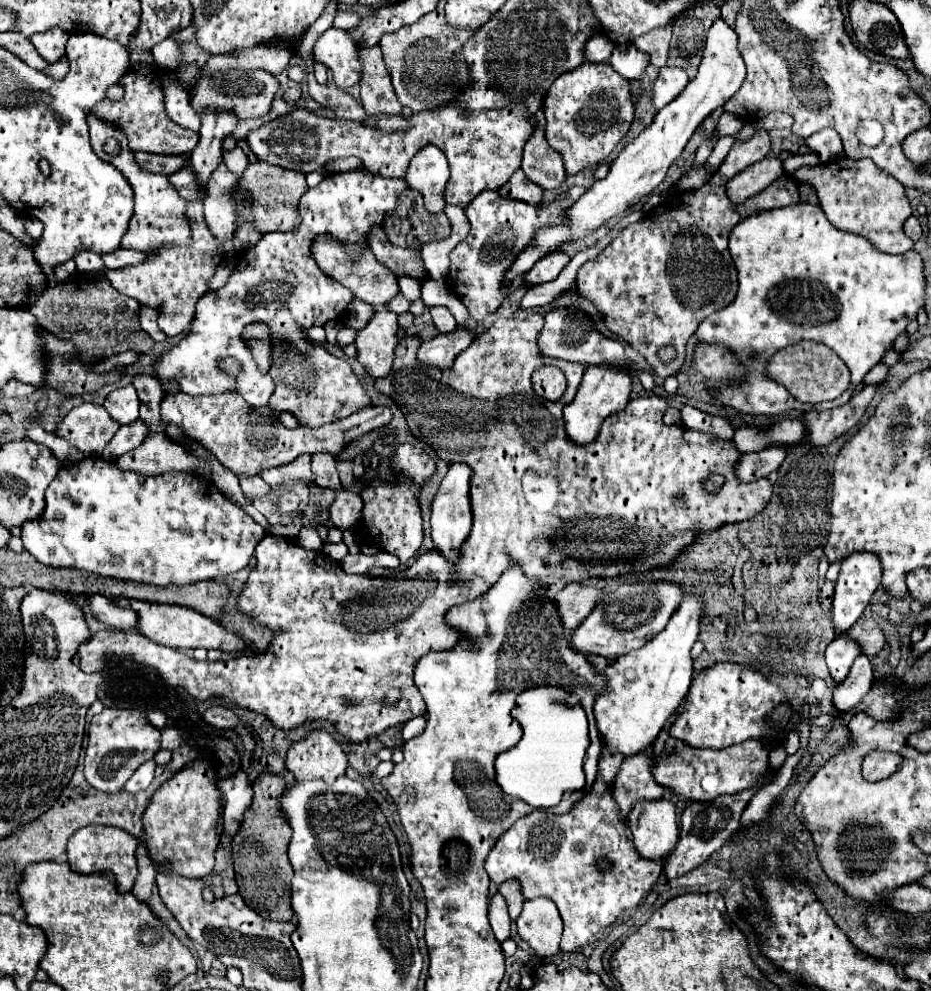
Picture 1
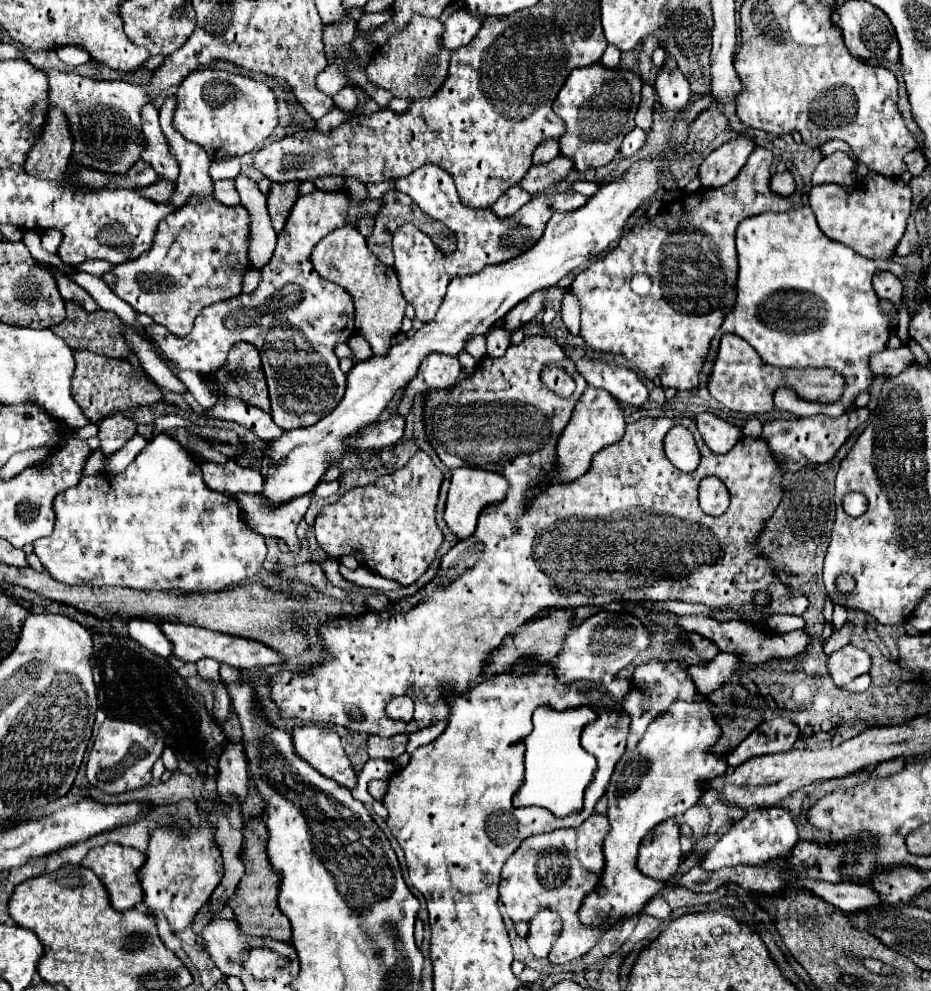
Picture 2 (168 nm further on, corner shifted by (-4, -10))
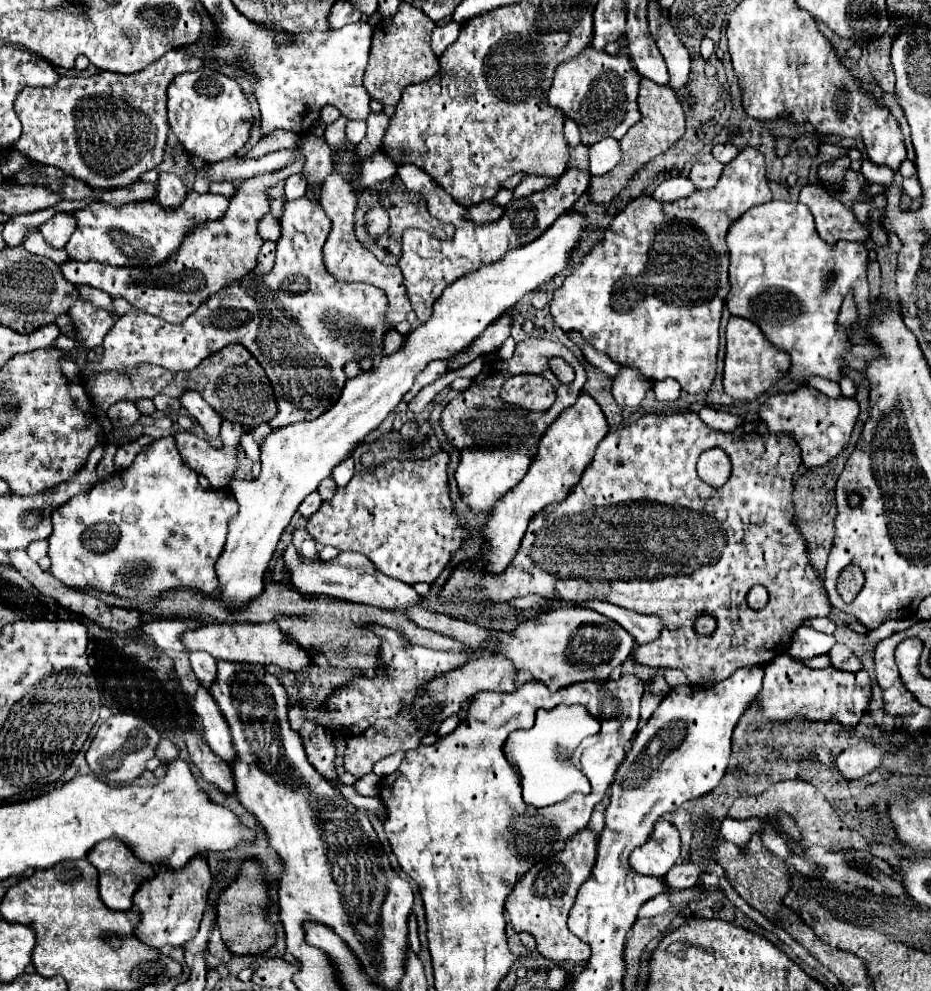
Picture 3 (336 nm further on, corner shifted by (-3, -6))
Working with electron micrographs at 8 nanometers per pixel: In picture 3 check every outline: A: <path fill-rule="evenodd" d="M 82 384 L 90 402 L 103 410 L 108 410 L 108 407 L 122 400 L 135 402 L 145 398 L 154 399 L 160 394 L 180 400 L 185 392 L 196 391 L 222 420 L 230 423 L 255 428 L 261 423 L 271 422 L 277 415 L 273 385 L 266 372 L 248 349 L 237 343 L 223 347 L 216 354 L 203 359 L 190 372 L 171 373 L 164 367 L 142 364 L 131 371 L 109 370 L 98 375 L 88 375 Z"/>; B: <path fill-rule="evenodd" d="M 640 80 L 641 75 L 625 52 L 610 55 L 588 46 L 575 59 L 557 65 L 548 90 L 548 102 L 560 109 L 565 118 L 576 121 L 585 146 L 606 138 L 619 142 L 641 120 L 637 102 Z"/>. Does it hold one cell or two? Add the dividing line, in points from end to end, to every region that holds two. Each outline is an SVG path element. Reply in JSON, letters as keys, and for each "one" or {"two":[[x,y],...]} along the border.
{"A":"one","B":"one"}

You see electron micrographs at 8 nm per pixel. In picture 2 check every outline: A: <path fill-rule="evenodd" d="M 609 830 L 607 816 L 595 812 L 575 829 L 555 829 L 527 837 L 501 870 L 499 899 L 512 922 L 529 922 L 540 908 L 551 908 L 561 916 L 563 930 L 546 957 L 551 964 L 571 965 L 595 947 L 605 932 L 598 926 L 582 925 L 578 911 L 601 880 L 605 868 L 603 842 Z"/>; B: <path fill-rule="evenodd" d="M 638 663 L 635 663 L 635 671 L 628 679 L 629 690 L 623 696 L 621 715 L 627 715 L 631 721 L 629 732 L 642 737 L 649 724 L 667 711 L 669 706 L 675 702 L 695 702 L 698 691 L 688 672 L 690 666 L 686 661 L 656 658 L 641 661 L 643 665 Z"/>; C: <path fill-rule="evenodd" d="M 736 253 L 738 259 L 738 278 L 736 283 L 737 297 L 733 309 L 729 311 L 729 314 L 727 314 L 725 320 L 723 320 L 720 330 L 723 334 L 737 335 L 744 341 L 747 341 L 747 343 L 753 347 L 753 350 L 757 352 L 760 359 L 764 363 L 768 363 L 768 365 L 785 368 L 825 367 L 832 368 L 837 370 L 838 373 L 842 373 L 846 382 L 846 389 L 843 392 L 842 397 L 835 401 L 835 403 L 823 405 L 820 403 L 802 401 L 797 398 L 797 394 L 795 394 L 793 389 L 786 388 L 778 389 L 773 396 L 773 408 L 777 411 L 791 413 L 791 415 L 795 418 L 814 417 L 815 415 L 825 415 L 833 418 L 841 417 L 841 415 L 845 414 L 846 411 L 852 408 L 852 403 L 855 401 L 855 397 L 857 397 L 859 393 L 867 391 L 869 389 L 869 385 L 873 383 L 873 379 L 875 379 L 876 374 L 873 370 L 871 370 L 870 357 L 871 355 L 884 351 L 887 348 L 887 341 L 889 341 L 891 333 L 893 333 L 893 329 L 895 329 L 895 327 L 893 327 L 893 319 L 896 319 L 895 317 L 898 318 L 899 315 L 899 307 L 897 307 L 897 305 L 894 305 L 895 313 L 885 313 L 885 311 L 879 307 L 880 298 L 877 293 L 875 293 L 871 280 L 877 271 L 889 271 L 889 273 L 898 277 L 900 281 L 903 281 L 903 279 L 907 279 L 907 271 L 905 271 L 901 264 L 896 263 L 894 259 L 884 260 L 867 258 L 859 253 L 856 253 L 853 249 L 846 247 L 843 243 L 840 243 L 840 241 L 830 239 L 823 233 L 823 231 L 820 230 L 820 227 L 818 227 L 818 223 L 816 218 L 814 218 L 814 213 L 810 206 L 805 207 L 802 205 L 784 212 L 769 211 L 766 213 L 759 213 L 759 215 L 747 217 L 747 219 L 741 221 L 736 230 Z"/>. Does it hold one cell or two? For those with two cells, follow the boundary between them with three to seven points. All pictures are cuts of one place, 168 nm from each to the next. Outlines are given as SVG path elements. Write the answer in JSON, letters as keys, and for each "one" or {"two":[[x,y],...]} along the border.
{"A":"one","B":"one","C":"one"}

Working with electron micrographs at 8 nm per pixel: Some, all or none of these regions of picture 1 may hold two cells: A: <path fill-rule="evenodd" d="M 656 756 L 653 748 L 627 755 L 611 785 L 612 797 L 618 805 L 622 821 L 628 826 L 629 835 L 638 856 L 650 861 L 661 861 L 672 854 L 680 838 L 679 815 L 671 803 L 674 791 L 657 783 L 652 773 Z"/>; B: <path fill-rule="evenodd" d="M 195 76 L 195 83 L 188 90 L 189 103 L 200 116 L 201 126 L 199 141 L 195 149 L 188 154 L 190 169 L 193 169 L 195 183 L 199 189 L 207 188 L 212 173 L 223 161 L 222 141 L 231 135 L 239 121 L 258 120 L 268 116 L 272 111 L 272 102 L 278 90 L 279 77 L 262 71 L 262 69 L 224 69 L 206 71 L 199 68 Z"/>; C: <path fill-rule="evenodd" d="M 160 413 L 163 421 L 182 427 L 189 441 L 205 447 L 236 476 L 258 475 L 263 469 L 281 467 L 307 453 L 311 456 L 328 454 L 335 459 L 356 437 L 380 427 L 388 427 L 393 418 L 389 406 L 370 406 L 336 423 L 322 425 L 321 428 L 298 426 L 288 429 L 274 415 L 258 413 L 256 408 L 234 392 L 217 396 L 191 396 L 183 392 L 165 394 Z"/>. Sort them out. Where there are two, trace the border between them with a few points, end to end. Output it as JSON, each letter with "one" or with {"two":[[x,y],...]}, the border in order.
{"A":{"two":[[670,797],[638,801],[628,812],[627,824]]},"B":{"two":[[200,116],[208,111],[227,111],[234,118],[235,123]]},"C":"one"}

